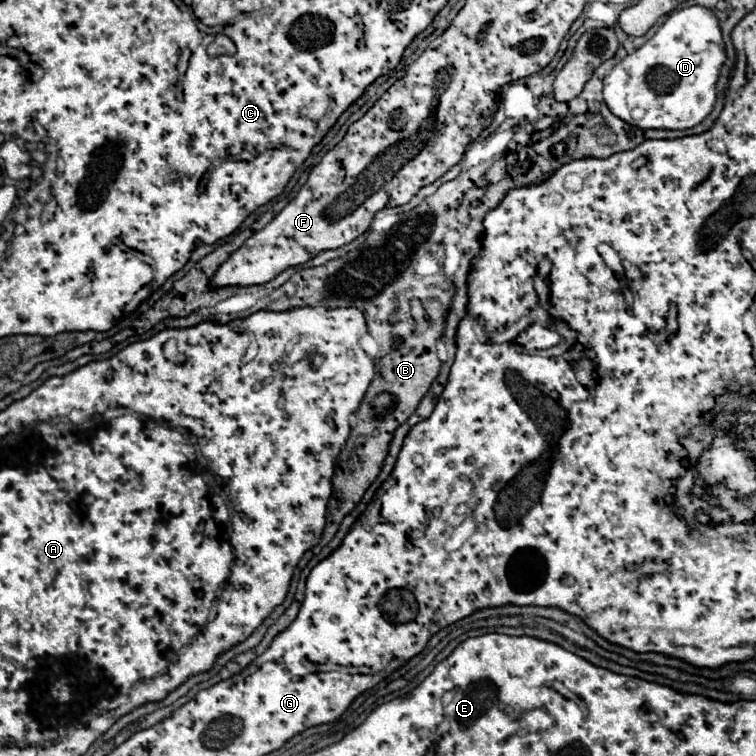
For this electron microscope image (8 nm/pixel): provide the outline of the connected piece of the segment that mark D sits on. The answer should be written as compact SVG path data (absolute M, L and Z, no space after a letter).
M692 5L668 15L666 23L640 49L628 53L604 79L604 101L608 109L638 129L692 129L702 123L716 103L716 81L726 61L720 19L710 7Z

